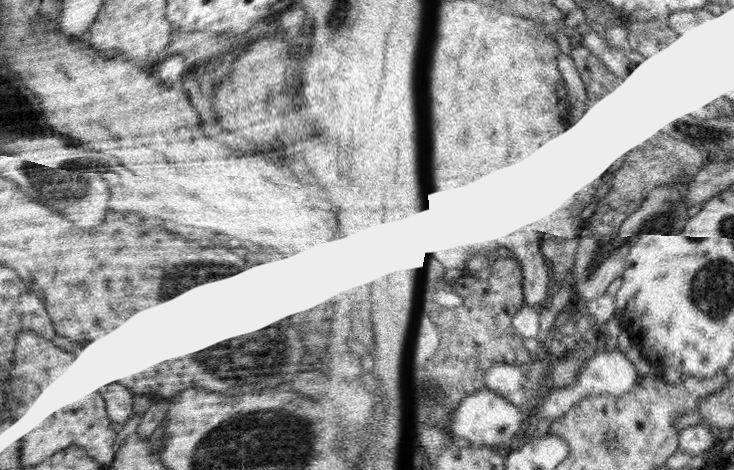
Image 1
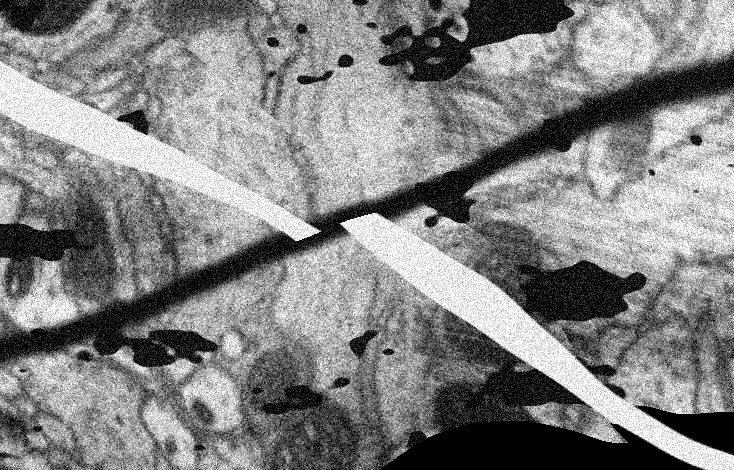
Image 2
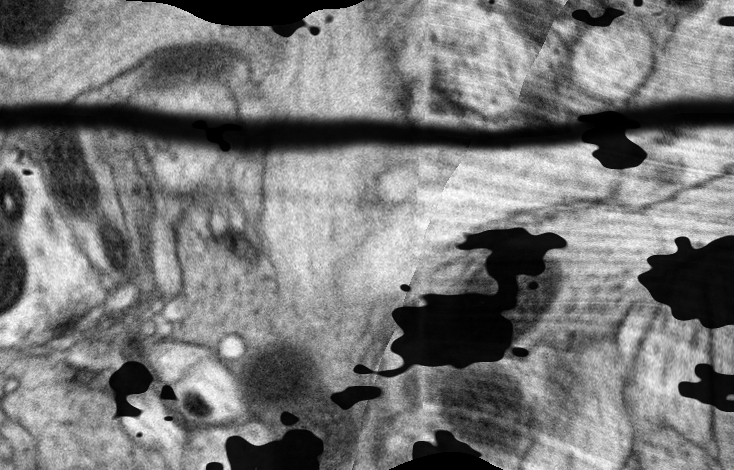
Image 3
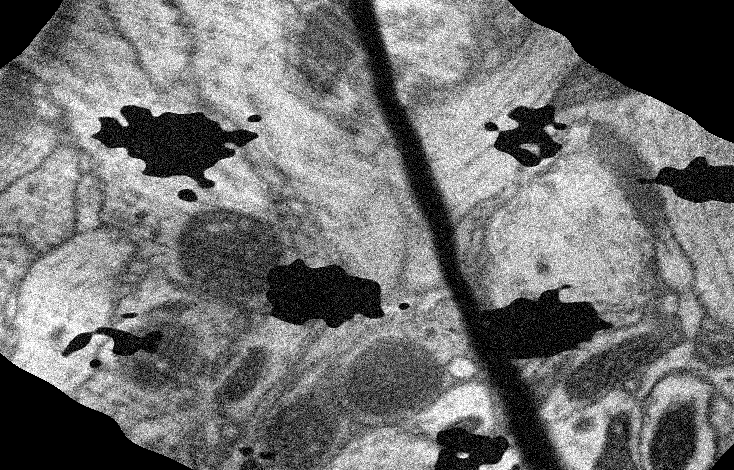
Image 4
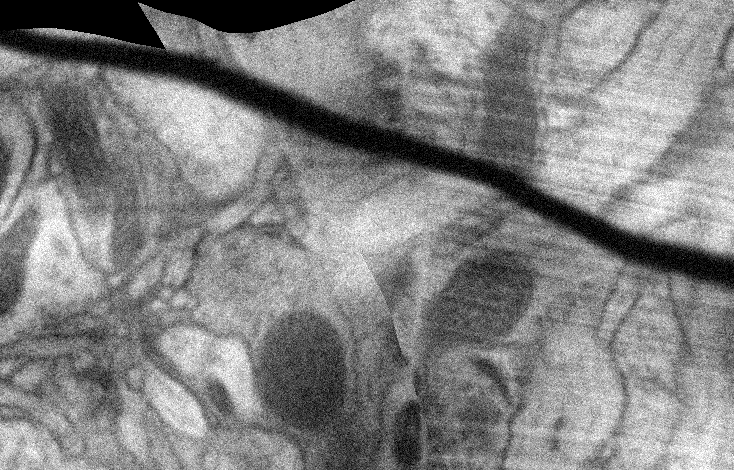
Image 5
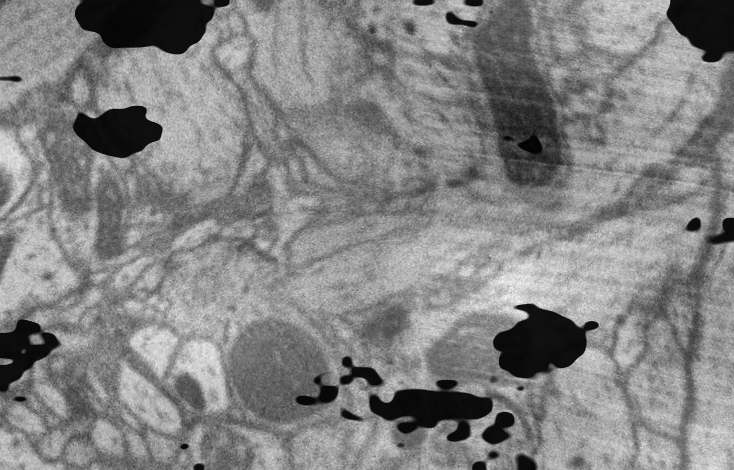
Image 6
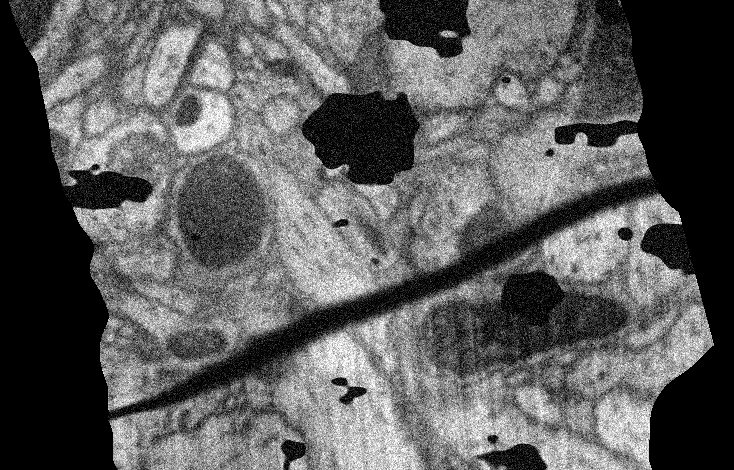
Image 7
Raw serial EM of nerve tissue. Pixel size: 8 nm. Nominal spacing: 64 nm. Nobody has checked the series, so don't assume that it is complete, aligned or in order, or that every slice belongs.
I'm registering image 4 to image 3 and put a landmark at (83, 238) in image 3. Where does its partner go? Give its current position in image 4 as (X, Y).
(557, 411)

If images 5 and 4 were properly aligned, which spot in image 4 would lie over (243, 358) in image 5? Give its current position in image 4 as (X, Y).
(463, 390)

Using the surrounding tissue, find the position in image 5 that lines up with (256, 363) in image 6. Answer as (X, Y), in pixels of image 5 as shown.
(282, 362)

